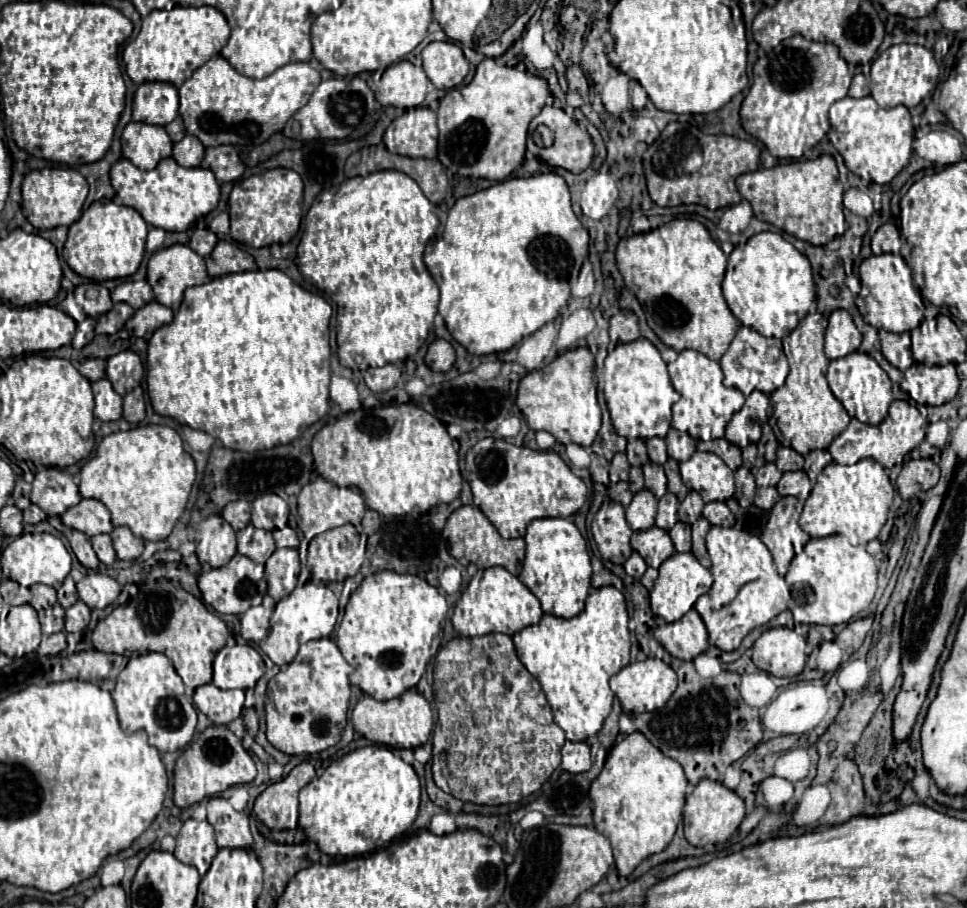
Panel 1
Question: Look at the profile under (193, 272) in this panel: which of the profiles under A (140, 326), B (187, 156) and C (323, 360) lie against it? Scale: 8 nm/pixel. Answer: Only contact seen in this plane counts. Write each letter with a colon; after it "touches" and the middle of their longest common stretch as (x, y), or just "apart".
A: touches (164, 305)
B: apart
C: touches (188, 288)

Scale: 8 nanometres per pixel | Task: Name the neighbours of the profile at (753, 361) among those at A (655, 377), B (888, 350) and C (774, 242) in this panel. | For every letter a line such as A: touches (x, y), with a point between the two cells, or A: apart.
A: apart
B: apart
C: touches (759, 332)

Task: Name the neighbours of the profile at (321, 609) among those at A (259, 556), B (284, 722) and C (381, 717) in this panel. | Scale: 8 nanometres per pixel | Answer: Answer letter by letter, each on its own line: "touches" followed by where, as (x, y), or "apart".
A: apart
B: touches (301, 645)
C: apart

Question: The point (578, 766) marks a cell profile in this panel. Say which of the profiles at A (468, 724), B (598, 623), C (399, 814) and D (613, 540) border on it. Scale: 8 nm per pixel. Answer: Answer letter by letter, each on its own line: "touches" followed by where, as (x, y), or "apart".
A: touches (560, 752)
B: touches (577, 741)
C: apart
D: apart

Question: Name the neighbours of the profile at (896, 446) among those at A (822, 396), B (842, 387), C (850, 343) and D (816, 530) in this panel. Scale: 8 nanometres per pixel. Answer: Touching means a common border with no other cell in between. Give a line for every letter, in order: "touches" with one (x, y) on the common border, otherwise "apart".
A: touches (839, 434)
B: touches (880, 422)
C: apart
D: touches (860, 460)

